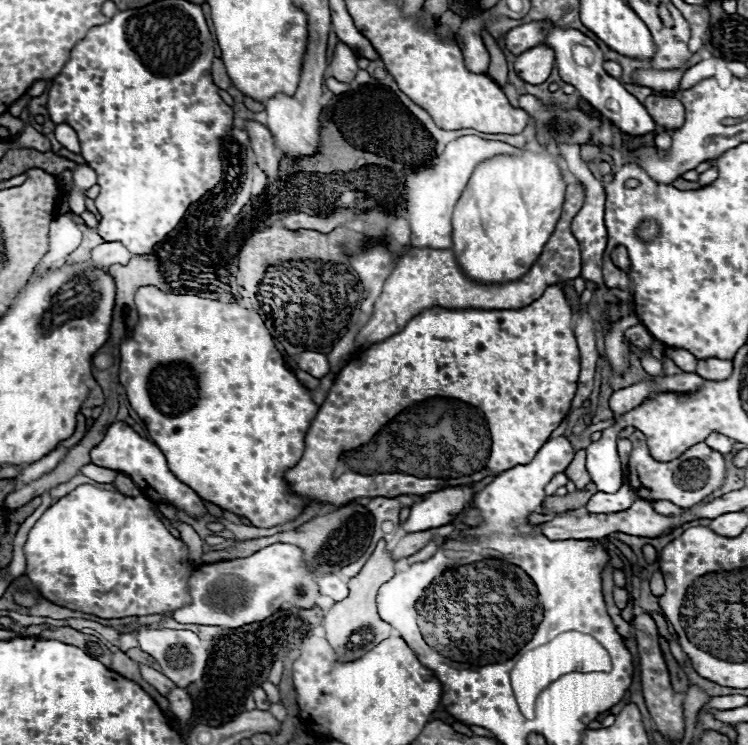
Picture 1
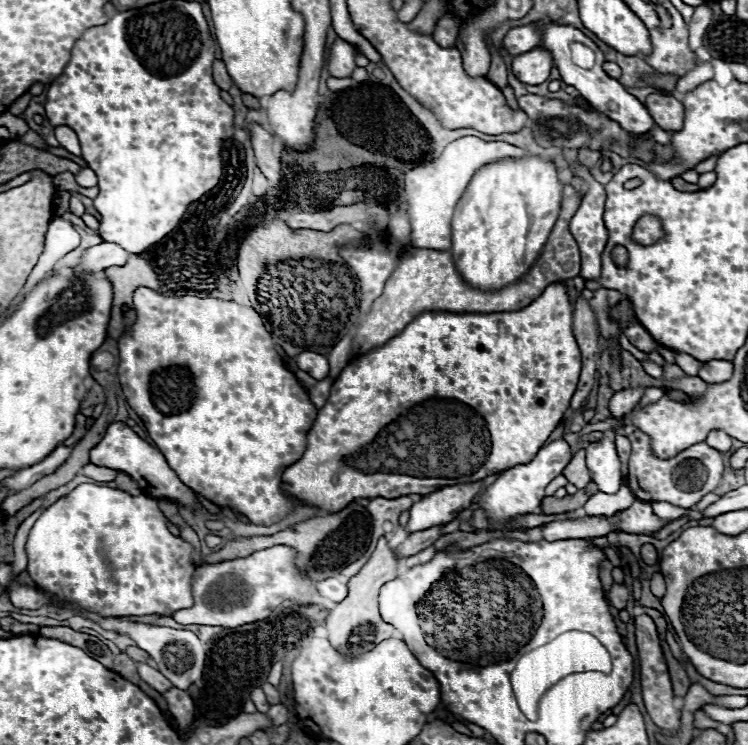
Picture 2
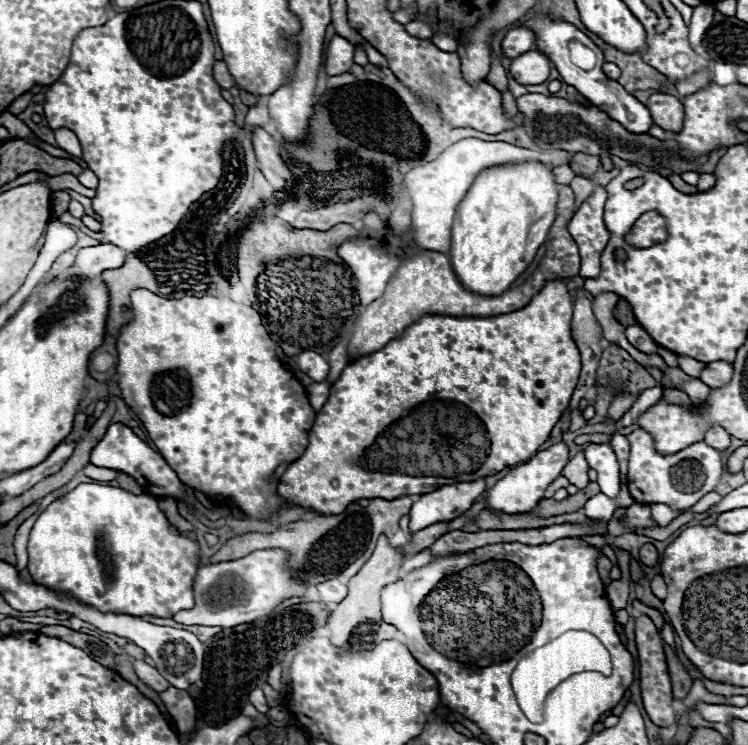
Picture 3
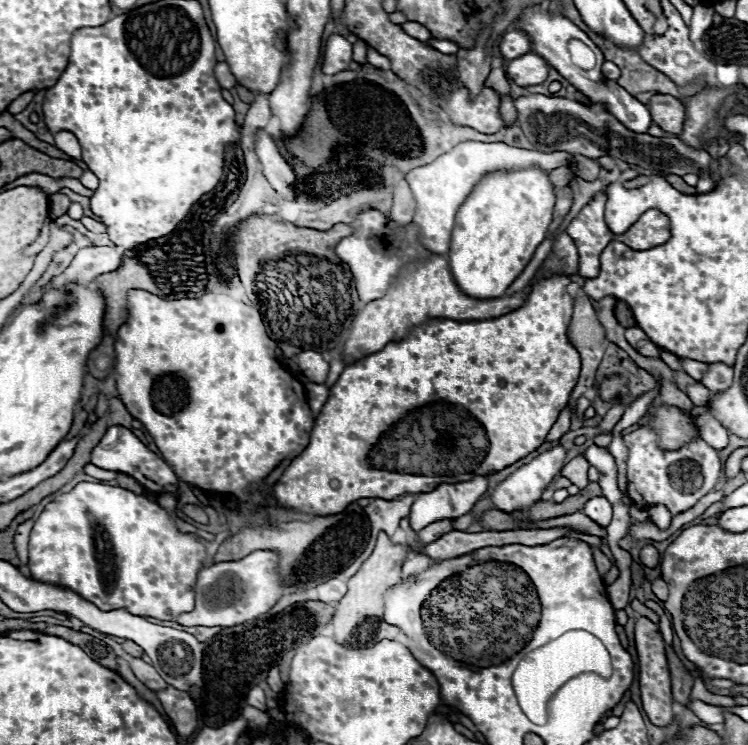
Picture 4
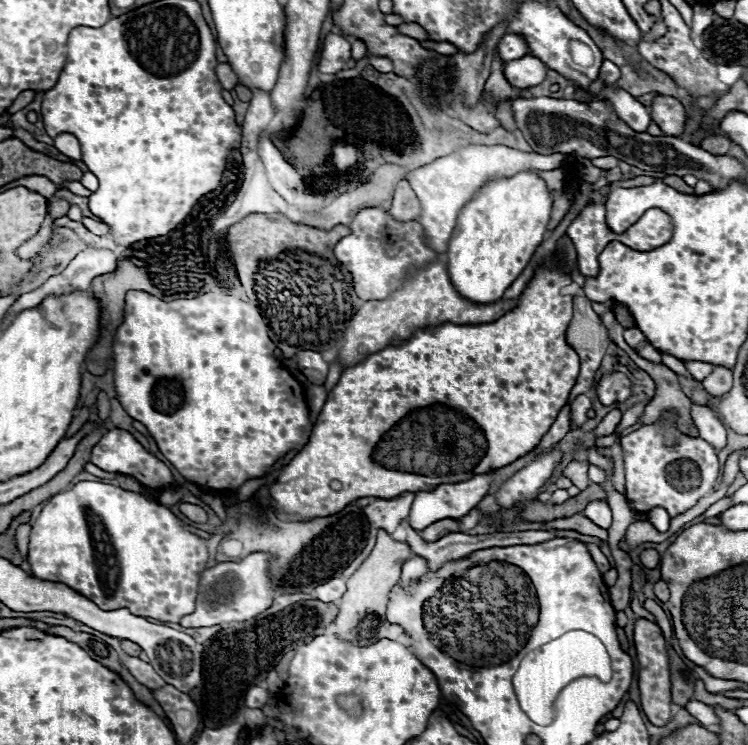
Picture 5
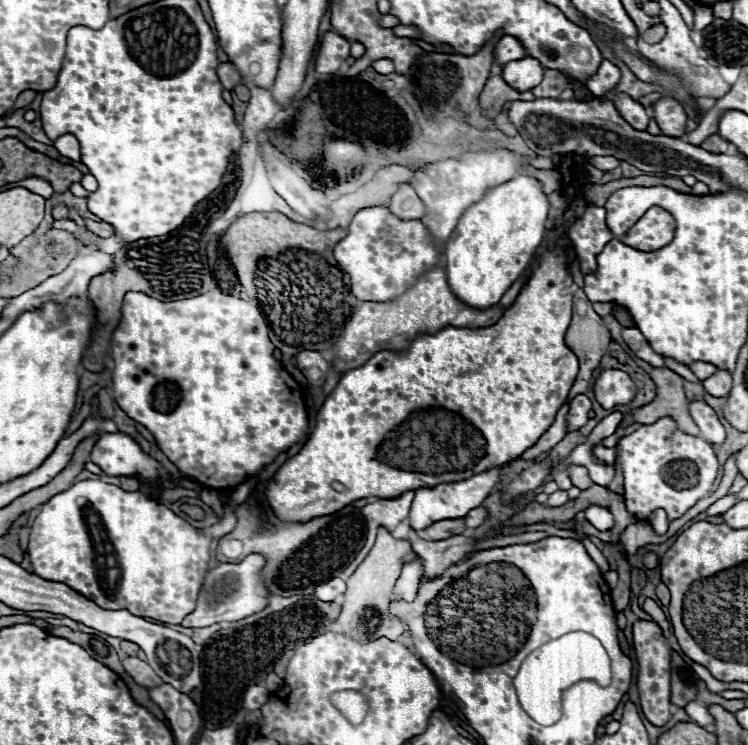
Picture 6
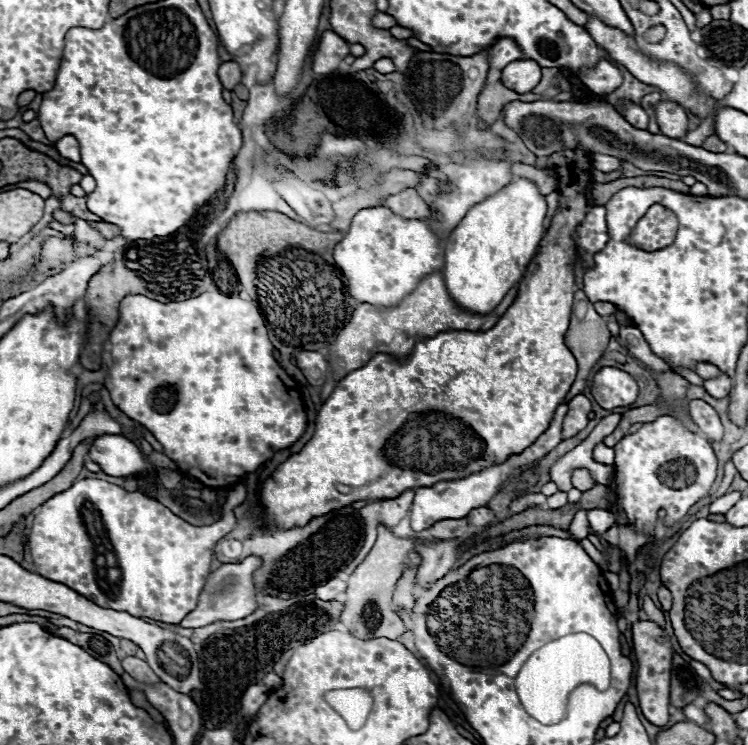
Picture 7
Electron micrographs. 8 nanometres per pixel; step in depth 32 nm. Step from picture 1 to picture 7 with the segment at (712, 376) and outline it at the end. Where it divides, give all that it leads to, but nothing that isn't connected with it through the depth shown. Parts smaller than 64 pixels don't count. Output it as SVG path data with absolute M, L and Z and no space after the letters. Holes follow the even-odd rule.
M720 374L718 378L710 378L704 382L704 388L710 396L714 396L716 400L720 398L726 398L732 390L732 380L726 376L726 374Z

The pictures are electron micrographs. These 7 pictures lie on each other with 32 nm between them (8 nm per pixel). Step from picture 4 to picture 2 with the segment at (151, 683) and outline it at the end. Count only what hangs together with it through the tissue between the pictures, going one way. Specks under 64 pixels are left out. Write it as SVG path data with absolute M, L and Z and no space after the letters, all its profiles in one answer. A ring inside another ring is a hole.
M136 662L136 666L138 666L138 674L140 674L140 678L142 678L148 686L152 686L154 690L158 690L158 692L166 692L168 688L172 688L170 680L166 680L156 668L152 668L152 666L144 664L144 662Z

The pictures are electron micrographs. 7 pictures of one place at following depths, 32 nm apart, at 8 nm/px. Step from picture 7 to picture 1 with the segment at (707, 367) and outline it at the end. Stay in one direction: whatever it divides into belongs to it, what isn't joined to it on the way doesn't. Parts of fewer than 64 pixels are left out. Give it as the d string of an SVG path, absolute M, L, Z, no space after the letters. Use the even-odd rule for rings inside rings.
M670 348L670 352L672 352L672 360L676 362L676 366L680 366L684 372L696 372L698 360L690 352L684 352L680 348Z

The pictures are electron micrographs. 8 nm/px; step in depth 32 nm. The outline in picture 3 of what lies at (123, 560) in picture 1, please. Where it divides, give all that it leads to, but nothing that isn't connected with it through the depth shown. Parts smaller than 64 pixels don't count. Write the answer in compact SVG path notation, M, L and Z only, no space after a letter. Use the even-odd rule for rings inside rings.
M82 482L72 492L60 496L58 500L54 500L38 516L38 520L34 522L34 528L30 532L28 554L30 554L28 570L30 570L32 580L36 580L36 584L48 584L48 588L60 588L60 592L72 592L72 596L76 596L78 600L84 600L84 604L92 604L94 608L100 608L100 612L128 612L132 616L174 618L174 614L178 614L182 610L192 610L194 608L192 584L194 584L194 576L196 576L200 560L202 560L202 546L198 542L194 542L194 540L182 536L182 534L176 534L172 524L170 524L170 520L166 518L166 514L158 508L156 498L150 498L150 496L136 496L136 494L132 494L128 490L122 490L122 488Z

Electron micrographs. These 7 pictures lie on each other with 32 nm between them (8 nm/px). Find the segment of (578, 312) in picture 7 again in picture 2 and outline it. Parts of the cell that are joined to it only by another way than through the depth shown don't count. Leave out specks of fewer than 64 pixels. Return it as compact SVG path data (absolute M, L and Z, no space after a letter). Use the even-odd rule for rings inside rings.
M582 294L576 300L572 330L574 330L574 338L578 342L578 348L582 352L582 374L580 374L578 388L576 388L572 402L570 402L570 408L578 410L594 386L596 364L600 358L600 346L598 346L600 330L598 330L594 314L590 310L590 304L588 304L588 300L582 298Z

